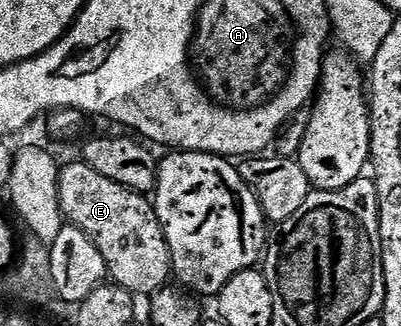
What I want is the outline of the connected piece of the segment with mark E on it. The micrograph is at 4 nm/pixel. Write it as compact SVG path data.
M75 159L59 172L59 210L70 224L76 225L101 251L110 280L132 295L152 295L172 280L171 256L155 206L144 194L97 175L93 167Z

